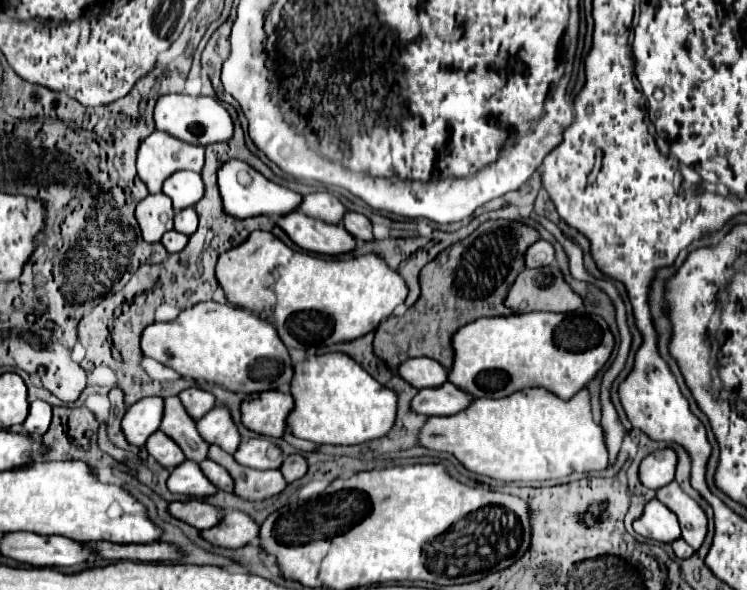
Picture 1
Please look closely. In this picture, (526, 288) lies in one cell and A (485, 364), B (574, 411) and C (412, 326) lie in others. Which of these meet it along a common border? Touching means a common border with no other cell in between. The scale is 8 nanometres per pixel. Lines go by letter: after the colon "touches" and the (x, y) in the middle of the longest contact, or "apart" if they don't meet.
A: touches (549, 311)
B: apart
C: touches (510, 289)

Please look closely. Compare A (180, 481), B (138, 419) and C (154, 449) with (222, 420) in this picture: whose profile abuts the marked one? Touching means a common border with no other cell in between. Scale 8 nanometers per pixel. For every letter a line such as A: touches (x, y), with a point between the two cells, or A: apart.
A: apart
B: apart
C: apart

